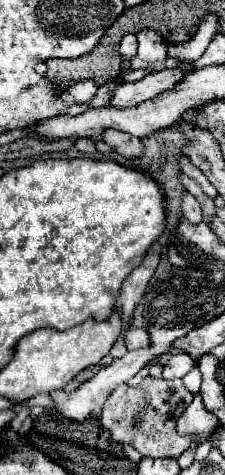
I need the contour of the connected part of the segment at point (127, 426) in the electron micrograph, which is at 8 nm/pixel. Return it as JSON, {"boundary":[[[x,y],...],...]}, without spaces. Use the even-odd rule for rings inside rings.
{"boundary":[[[146,376],[138,386],[116,386],[104,404],[100,422],[106,430],[110,430],[114,442],[132,444],[142,456],[178,458],[194,442],[194,438],[180,436],[176,432],[176,418],[181,416],[193,398],[194,394],[184,388],[182,380],[160,382],[158,378]]]}

